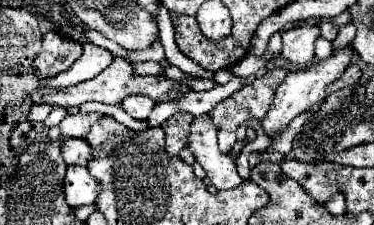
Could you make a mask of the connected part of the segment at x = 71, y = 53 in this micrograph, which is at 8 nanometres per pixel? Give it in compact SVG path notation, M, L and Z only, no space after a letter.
M49 32L43 36L41 52L35 58L35 70L41 78L51 78L67 70L81 56L81 52L81 44Z

